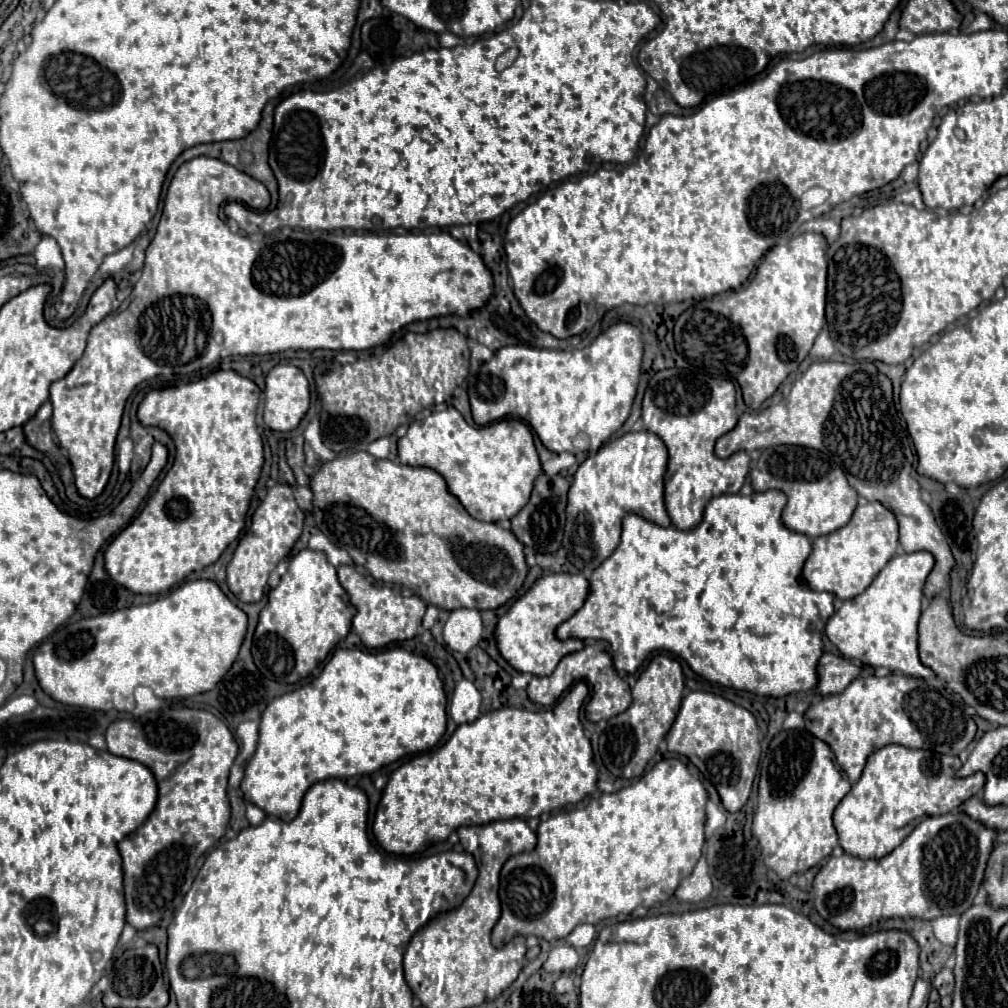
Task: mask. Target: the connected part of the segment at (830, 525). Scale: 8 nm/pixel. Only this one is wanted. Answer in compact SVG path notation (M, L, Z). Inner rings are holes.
M775 446L761 452L757 466L751 470L751 486L755 492L769 488L781 490L787 496L783 524L799 534L817 538L831 534L851 520L857 506L857 492L849 486L843 470L825 460L819 450L801 446Z

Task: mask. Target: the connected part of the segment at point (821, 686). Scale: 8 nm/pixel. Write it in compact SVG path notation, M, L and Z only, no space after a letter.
M823 654L817 662L817 688L815 692L821 696L829 696L829 694L839 694L843 692L851 680L855 680L861 674L861 668L839 656L839 654Z

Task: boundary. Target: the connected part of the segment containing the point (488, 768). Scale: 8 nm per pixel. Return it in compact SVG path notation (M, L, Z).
M577 682L559 704L543 712L504 707L481 714L475 722L461 724L437 750L401 764L389 776L373 820L373 836L379 846L391 854L411 856L423 852L427 844L445 840L459 826L487 824L507 818L531 818L565 808L567 804L579 804L585 796L593 794L597 790L597 766L593 762L591 742L585 738L579 720L579 708L589 693L585 682Z

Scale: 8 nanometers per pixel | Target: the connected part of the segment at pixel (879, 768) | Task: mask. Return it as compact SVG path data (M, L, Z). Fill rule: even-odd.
M889 744L875 750L869 756L859 782L853 784L853 788L845 794L845 798L839 802L839 806L833 812L833 824L841 848L857 858L883 858L893 848L897 848L915 830L915 826L925 820L925 816L939 816L957 810L967 798L975 796L985 784L985 776L981 772L967 778L957 778L955 776L957 768L961 768L961 760L953 754L913 750L901 744Z

